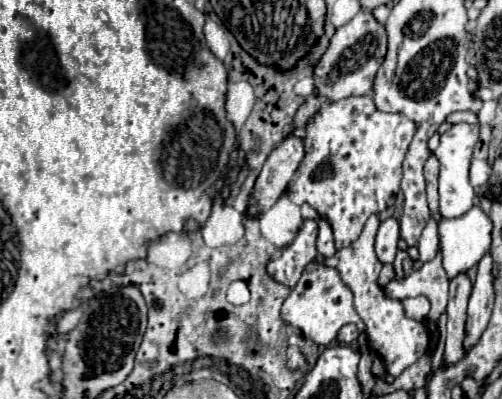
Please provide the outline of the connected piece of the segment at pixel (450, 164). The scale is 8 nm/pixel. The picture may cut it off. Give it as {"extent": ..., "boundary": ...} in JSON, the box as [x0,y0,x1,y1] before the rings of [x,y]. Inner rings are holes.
{"extent":[434,126,478,218],"boundary":[[[450,126],[448,132],[440,136],[440,146],[436,148],[434,156],[440,162],[440,174],[438,174],[438,194],[440,194],[440,214],[444,218],[456,218],[468,212],[468,208],[474,206],[474,188],[468,180],[468,168],[472,150],[478,142],[478,128],[476,126]]]}

